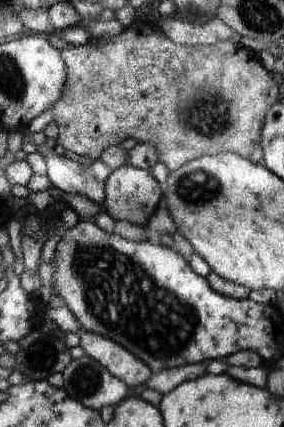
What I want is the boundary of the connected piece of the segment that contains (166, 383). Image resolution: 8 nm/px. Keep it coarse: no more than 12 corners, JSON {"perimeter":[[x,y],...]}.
{"perimeter":[[207,362],[155,372],[147,387],[164,396],[205,374]]}

